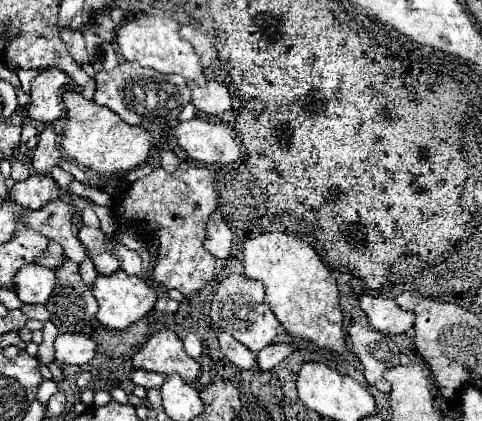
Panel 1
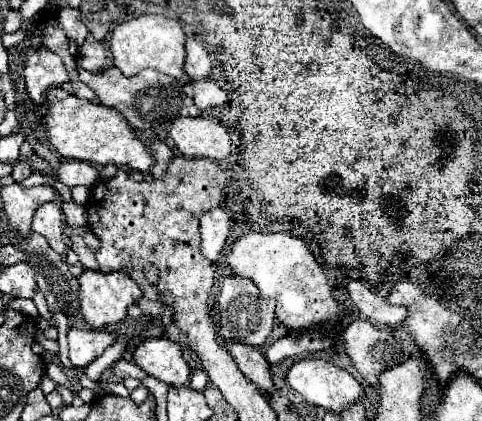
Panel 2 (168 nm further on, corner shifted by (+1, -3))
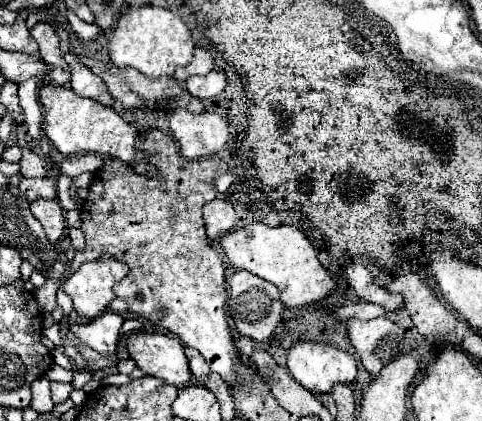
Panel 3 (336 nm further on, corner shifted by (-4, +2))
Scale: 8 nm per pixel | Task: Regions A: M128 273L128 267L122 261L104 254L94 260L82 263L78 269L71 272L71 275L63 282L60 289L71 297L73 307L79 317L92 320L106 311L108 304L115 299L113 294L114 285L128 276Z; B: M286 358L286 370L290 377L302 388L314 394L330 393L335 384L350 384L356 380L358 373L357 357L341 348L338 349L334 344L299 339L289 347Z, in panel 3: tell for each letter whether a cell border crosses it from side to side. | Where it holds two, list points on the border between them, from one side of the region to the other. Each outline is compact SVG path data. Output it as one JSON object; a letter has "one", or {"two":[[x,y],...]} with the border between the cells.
{"A":"one","B":"one"}

